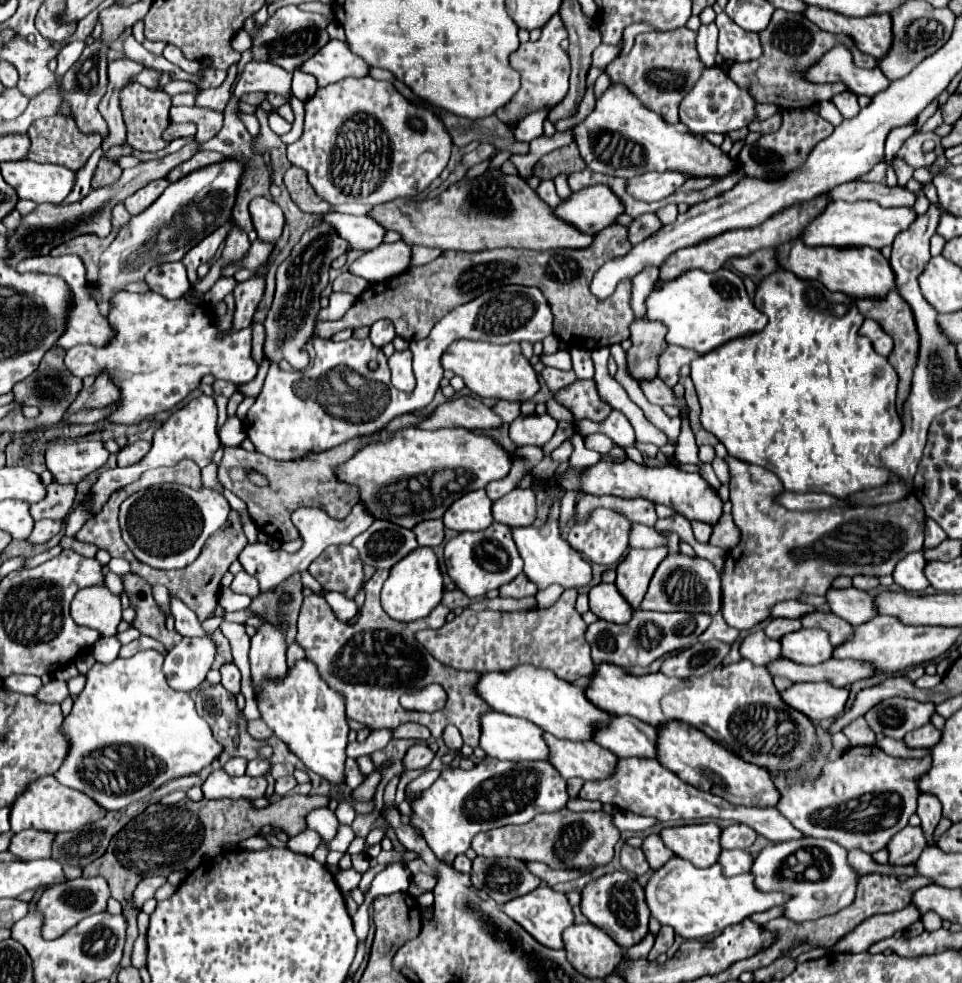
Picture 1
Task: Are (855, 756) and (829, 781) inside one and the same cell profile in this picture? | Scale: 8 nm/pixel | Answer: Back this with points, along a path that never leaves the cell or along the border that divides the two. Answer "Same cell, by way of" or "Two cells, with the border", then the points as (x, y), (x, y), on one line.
Same cell, by way of (844, 769)

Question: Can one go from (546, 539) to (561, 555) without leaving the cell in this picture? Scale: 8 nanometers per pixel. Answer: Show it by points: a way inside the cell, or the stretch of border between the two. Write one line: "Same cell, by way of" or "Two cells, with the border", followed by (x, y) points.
Same cell, by way of (555, 546)

